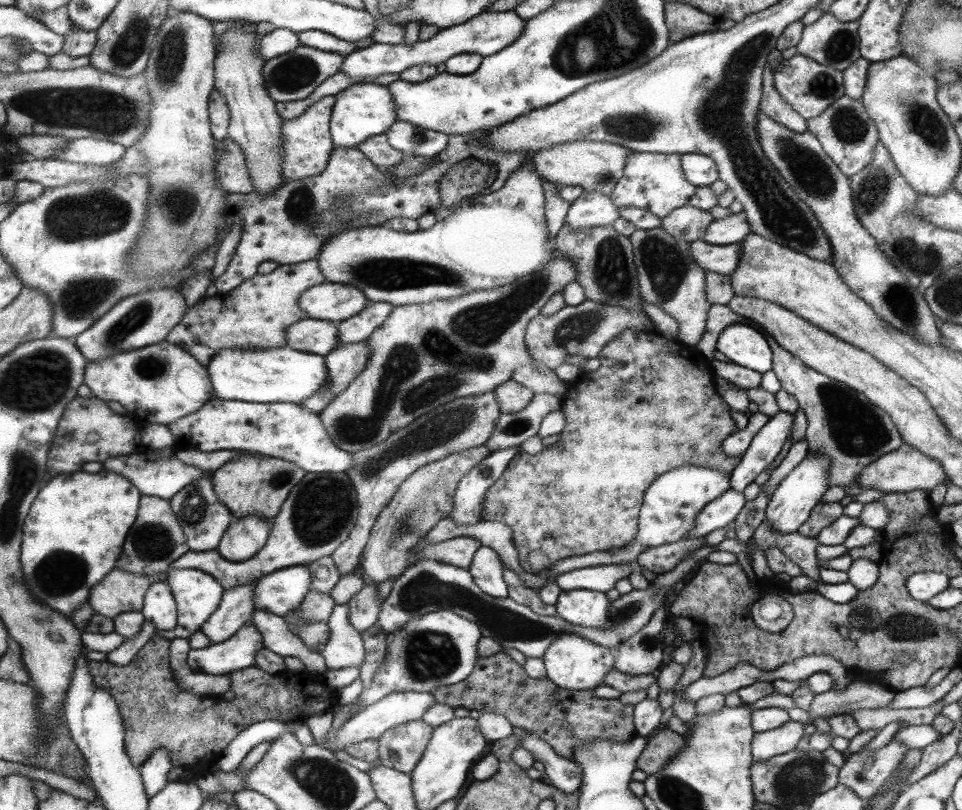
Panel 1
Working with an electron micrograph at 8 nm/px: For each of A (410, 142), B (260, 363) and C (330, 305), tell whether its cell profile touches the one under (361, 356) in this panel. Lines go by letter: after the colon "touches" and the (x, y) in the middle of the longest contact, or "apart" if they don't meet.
A: apart
B: touches (325, 382)
C: apart

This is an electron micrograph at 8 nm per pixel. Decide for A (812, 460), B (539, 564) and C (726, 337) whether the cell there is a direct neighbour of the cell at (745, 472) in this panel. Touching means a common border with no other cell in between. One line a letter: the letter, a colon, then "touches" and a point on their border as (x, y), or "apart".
A: apart
B: touches (735, 466)
C: apart

